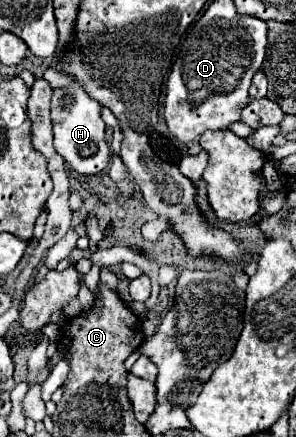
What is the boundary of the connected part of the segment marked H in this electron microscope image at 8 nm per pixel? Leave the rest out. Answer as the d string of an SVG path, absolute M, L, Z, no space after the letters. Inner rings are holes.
M68 85L54 89L52 93L52 127L54 127L54 147L64 157L64 161L80 175L98 175L110 163L110 147L104 141L104 121L100 117L100 103L88 97L88 93L78 85Z

